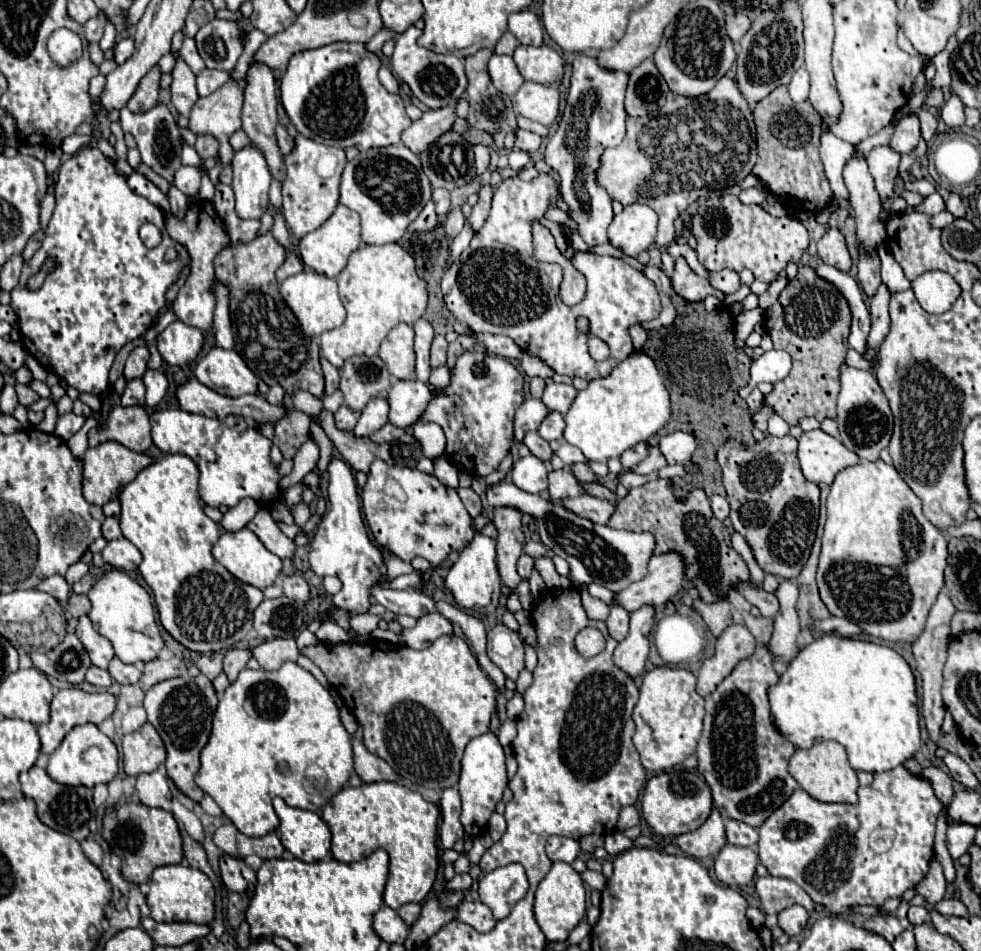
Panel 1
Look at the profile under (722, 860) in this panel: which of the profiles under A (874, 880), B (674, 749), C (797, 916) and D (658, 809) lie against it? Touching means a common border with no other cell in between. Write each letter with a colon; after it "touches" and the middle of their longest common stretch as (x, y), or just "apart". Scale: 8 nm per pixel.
A: touches (757, 855)
B: apart
C: apart
D: apart

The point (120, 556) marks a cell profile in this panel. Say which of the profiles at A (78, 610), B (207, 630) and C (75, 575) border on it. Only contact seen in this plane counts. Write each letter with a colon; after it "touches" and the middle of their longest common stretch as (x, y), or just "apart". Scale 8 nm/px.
A: apart
B: touches (136, 547)
C: apart

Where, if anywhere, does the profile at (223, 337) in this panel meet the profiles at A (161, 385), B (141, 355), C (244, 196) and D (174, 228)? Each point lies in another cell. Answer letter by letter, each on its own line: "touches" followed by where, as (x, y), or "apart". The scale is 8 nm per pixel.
A: apart
B: apart
C: apart
D: touches (214, 304)

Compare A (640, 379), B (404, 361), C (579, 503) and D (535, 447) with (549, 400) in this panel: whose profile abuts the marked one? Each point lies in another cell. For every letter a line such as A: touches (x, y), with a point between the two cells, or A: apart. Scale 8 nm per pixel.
A: touches (571, 403)
B: apart
C: apart
D: apart

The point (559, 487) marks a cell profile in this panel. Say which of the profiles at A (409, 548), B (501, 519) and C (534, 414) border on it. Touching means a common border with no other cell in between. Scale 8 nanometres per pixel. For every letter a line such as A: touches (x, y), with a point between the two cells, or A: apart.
A: apart
B: apart
C: apart

